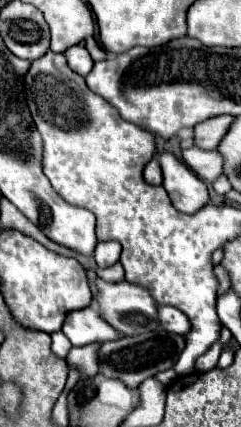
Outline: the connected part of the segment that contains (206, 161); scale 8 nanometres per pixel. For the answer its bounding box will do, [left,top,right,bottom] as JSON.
[183,146,223,182]

